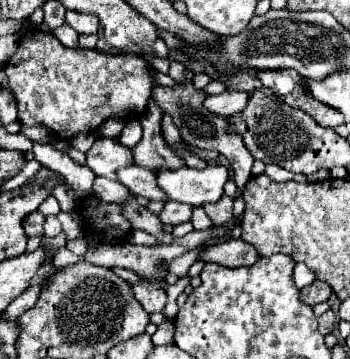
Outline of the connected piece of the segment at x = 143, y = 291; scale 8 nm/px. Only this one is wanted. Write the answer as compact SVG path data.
M136 284L136 286L134 286L134 296L136 296L136 300L144 306L144 310L146 310L148 314L164 312L164 306L166 306L166 300L168 300L164 290L150 288L150 286L142 286L142 284Z

